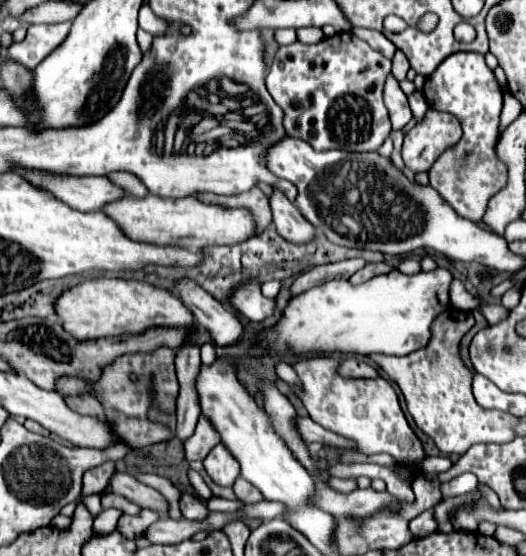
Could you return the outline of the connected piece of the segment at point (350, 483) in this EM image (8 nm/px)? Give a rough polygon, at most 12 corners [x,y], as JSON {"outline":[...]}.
{"outline":[[336,479],[328,481],[336,491],[358,489],[356,479]]}

